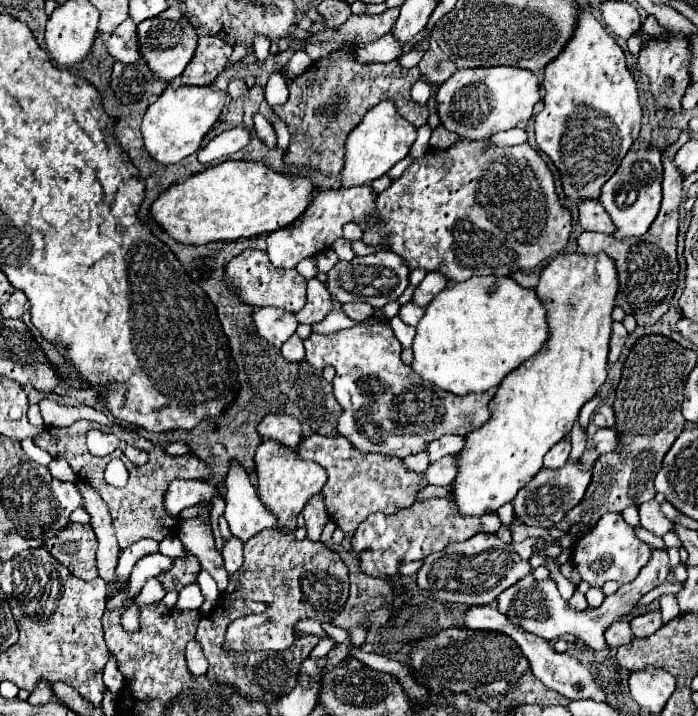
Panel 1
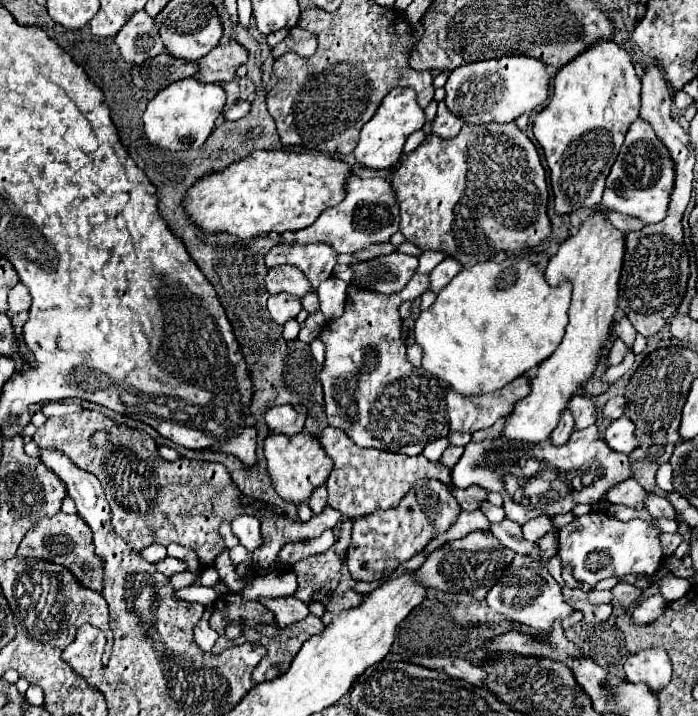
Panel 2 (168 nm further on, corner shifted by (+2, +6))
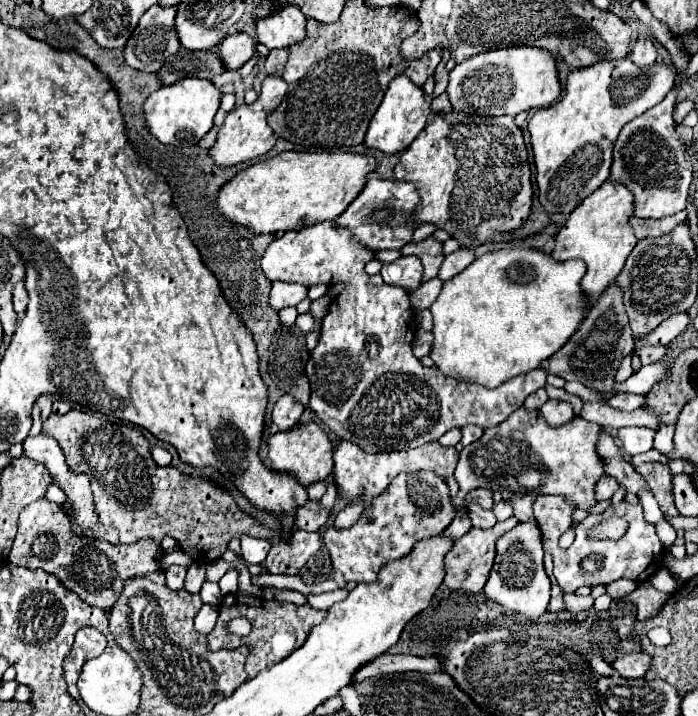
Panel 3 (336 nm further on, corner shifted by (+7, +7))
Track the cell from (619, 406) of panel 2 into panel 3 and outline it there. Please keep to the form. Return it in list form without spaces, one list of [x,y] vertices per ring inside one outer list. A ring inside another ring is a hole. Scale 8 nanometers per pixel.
[[[618,392],[608,400],[608,404],[612,408],[624,410],[624,412],[632,412],[632,410],[644,406],[644,402],[646,402],[646,396],[642,396],[642,394],[626,394],[626,392]]]

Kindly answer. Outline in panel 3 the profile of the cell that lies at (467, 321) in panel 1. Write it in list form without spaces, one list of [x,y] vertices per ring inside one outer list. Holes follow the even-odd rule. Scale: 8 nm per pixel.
[[[504,248],[478,256],[466,270],[444,282],[440,296],[430,306],[434,316],[434,348],[430,356],[438,370],[456,380],[496,388],[518,374],[538,368],[540,362],[570,340],[586,318],[588,298],[580,286],[584,272],[582,260],[560,262],[536,248]]]

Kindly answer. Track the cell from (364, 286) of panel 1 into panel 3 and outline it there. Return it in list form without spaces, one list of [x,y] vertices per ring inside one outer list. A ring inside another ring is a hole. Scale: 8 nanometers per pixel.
[[[402,256],[392,264],[384,264],[380,274],[386,284],[400,286],[408,292],[414,292],[422,284],[422,272],[424,268],[418,256]]]

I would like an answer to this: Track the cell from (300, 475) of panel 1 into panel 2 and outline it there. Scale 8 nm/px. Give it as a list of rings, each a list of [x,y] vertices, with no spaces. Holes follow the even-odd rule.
[[[299,433],[295,437],[285,437],[285,435],[269,435],[265,439],[263,447],[265,459],[267,459],[267,473],[271,477],[271,485],[277,491],[277,495],[289,503],[301,505],[309,499],[313,489],[323,485],[333,469],[333,461],[329,455],[323,451],[319,441],[313,435]]]

